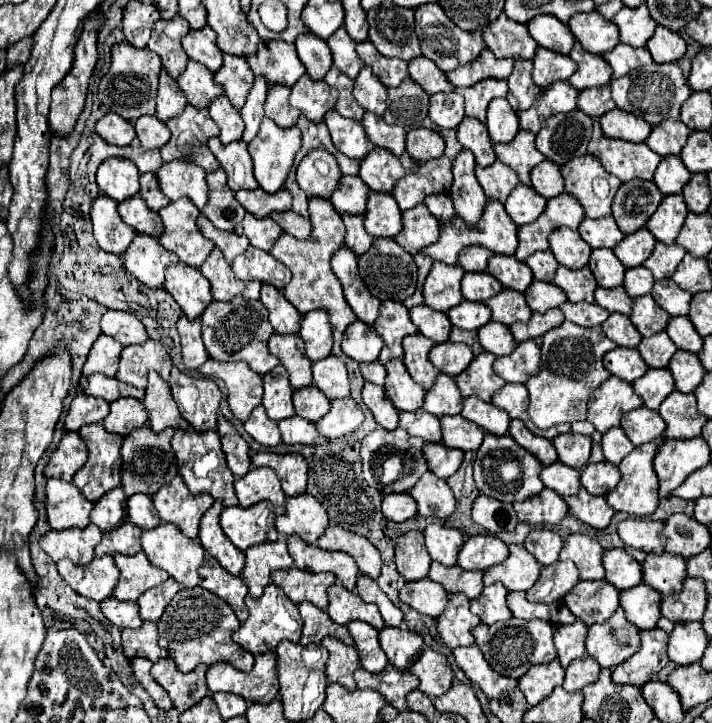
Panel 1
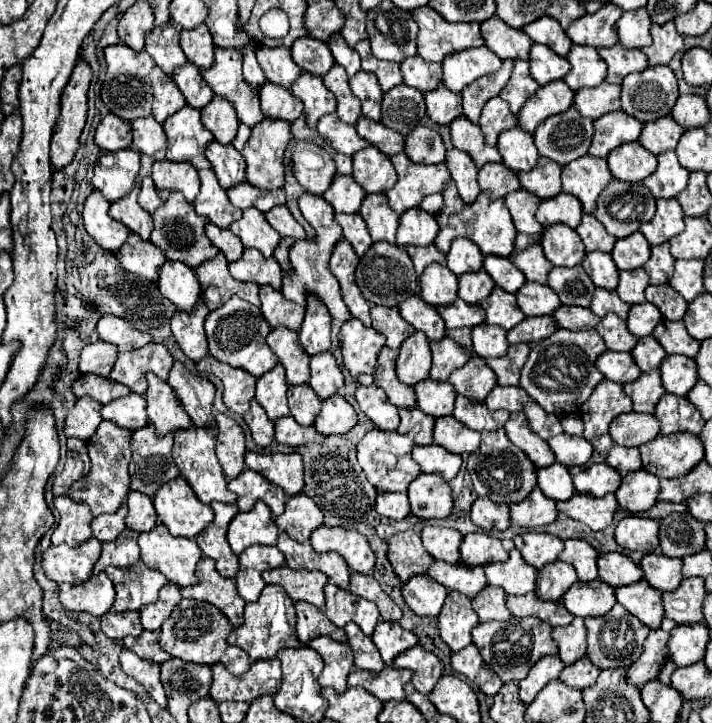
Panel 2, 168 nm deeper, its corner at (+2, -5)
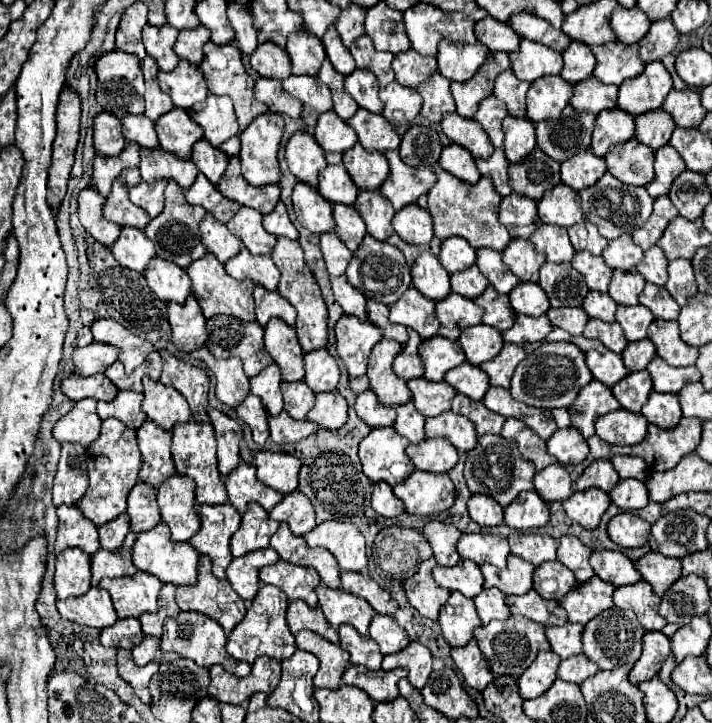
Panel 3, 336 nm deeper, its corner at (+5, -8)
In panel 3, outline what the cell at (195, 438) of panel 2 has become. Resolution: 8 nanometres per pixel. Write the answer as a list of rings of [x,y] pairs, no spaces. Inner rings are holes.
[[[186,422],[176,424],[172,430],[172,460],[176,466],[176,472],[182,476],[188,476],[196,482],[196,502],[198,504],[224,504],[228,500],[224,480],[216,466],[216,440],[214,440],[214,428],[210,422]]]

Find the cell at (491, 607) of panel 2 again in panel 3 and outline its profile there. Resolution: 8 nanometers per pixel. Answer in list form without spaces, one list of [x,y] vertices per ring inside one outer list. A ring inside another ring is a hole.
[[[498,588],[482,590],[474,598],[474,604],[476,604],[476,610],[478,610],[482,624],[488,624],[490,620],[506,620],[510,616],[510,610],[504,602],[504,594]]]

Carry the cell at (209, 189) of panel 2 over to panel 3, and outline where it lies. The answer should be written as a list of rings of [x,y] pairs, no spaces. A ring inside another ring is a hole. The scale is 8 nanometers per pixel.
[[[198,174],[196,182],[186,192],[186,200],[192,206],[202,206],[206,212],[210,212],[222,224],[230,222],[234,218],[234,214],[238,212],[238,208],[240,208],[238,202],[232,202],[232,200],[224,198],[218,192],[218,188],[212,186],[212,182],[206,180],[204,174]]]

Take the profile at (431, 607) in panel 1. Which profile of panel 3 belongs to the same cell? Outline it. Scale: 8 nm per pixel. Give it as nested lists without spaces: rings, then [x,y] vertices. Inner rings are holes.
[[[424,560],[418,568],[418,572],[404,580],[404,592],[410,600],[410,604],[426,618],[430,620],[438,620],[438,612],[442,608],[442,604],[448,600],[450,592],[440,588],[434,578],[432,578],[432,568],[436,566],[436,560]]]

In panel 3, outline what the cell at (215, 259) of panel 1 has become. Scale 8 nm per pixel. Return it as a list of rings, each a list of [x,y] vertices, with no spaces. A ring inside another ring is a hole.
[[[206,254],[204,258],[192,262],[186,268],[190,280],[192,280],[192,294],[198,300],[202,312],[206,318],[212,318],[216,314],[232,314],[238,316],[242,320],[254,320],[254,298],[252,298],[252,290],[254,290],[254,282],[252,280],[234,280],[232,276],[226,274],[224,264],[216,260],[216,256]]]

